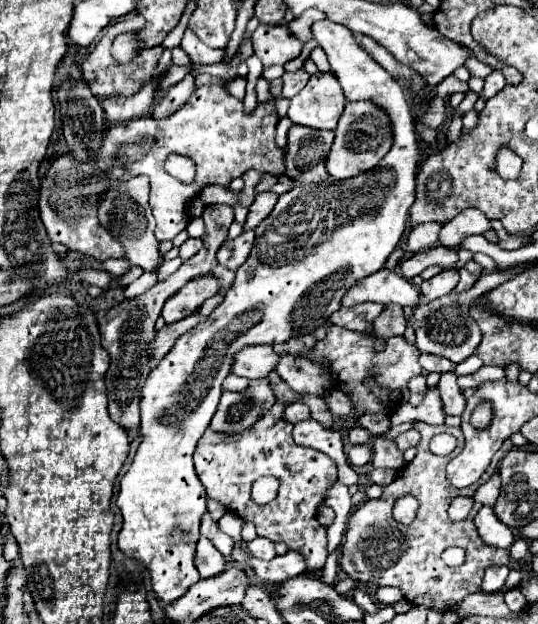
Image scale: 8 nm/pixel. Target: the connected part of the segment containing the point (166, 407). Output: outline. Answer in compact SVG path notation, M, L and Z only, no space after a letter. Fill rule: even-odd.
M328 19L316 21L314 41L318 41L318 45L326 51L332 71L340 81L346 99L372 101L390 115L390 123L394 127L394 143L388 155L382 159L382 163L378 163L378 167L358 177L336 181L328 187L296 187L280 195L274 211L256 227L256 241L252 253L246 259L246 263L238 267L236 279L226 291L224 301L210 313L210 317L200 321L192 331L184 333L168 351L168 355L150 371L140 395L142 443L136 451L130 471L120 481L120 493L116 499L116 505L120 507L124 517L124 527L118 535L118 547L120 551L124 551L124 555L132 557L148 569L152 589L156 597L164 603L180 599L200 579L194 567L194 547L198 543L200 519L206 511L206 491L194 471L192 453L196 449L198 439L208 429L210 419L218 407L222 395L222 381L232 369L234 355L242 351L242 347L286 343L292 337L314 333L320 325L324 325L330 319L330 315L340 309L340 299L352 287L352 283L384 267L388 255L396 249L396 245L402 239L409 217L408 212L414 203L416 175L418 165L422 163L422 149L420 139L414 131L414 113L410 103L406 101L404 89L356 43L352 31L344 25L332 23ZM176 409L182 411L182 419L176 419Z

